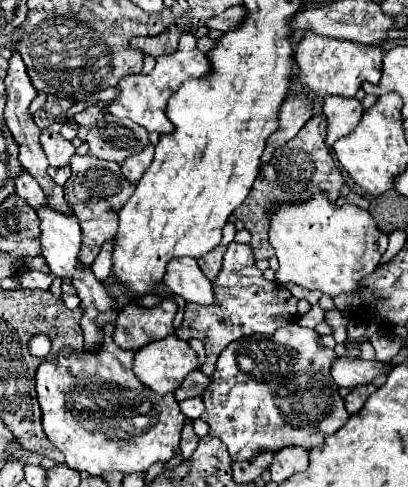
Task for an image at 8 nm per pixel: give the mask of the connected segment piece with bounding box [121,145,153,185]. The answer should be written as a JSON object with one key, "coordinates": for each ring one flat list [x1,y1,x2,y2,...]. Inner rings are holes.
{"coordinates":[[149,145,149,147,143,149,141,153,129,157,129,159,121,165,121,169,123,169,123,173,125,173,125,179,129,179,131,185,137,185,139,179,143,177,143,173,147,171,147,167,151,165,151,159,153,159,153,145]]}

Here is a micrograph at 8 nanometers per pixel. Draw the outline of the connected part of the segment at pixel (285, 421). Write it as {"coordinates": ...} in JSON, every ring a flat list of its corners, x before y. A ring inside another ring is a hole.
{"coordinates":[[289,323,273,335,241,337,219,355,211,383,201,395,205,403,201,419,209,425,209,435,219,437,225,443,233,461,245,461,247,457,257,457,263,451,277,453,289,445,311,451,313,447,323,445,325,435,335,433,347,423,349,413,329,373,331,361,335,361,337,355,323,353,323,349,321,335,315,329]]}

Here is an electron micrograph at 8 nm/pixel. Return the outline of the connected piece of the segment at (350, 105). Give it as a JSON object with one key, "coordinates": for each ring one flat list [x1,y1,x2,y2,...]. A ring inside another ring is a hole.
{"coordinates":[[327,97,323,101,323,115,327,117,327,143,333,145,337,139,347,137,361,121,363,107,357,99]]}

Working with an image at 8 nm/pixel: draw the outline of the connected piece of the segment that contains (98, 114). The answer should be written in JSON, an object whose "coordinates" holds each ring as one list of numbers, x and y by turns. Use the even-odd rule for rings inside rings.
{"coordinates":[[105,103,89,105,85,111,81,111,81,113,75,113,75,115,73,115,75,123,77,123,77,125,81,125,81,127,93,127,93,125,97,125,103,117,105,117]]}

